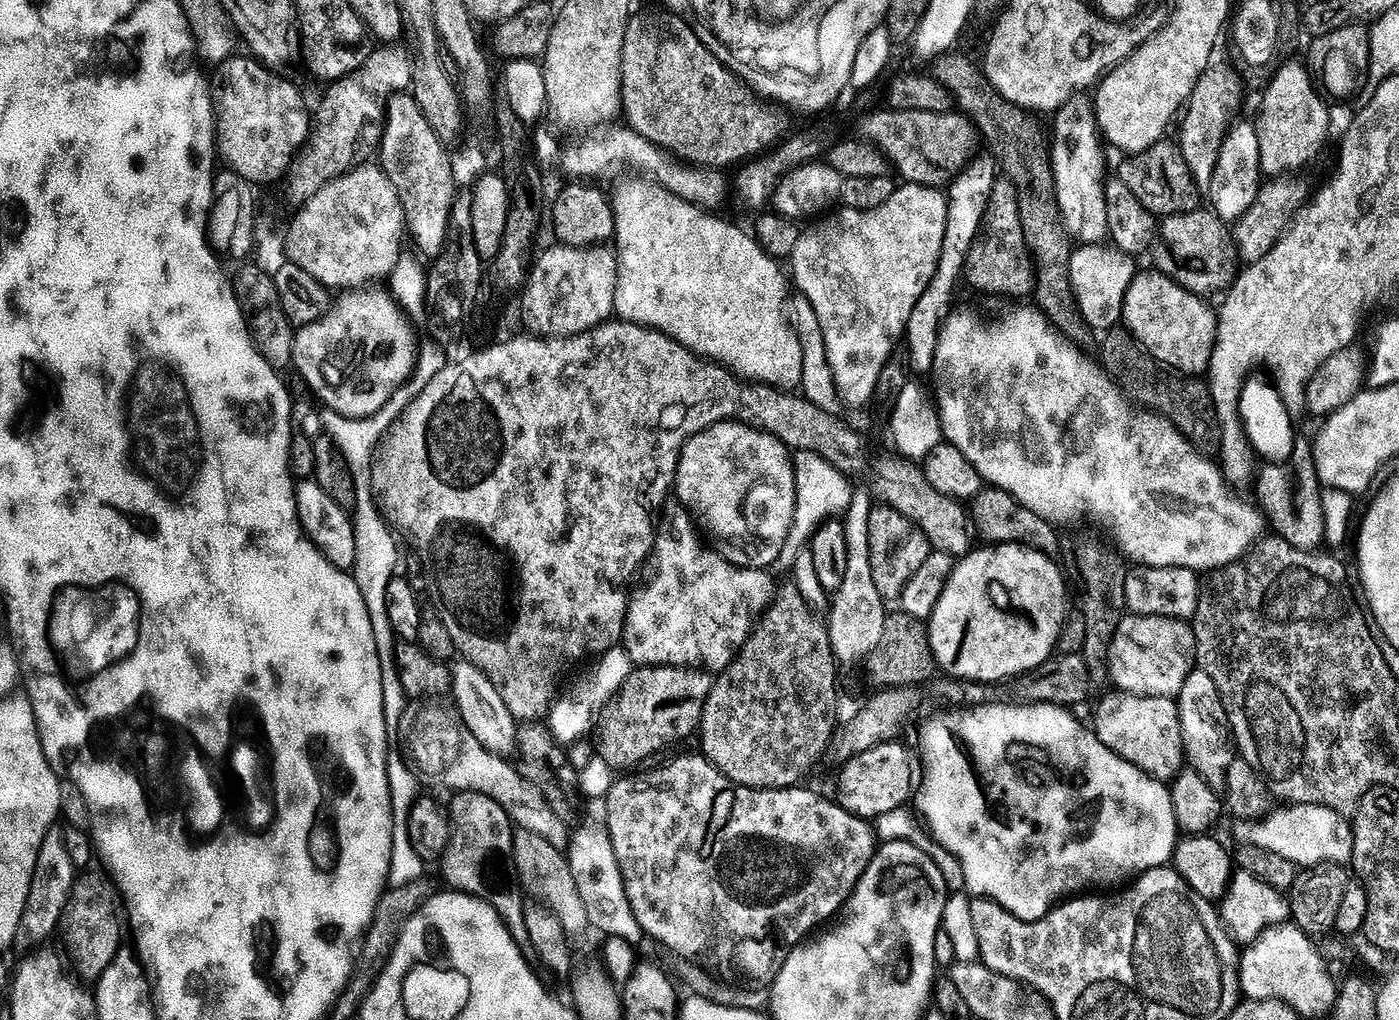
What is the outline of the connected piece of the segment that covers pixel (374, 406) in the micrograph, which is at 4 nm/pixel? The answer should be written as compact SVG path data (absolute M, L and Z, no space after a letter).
M380 294L372 300L364 300L361 316L332 316L332 320L324 318L324 323L319 326L320 328L308 328L308 332L304 332L308 340L300 340L300 344L304 344L304 348L300 348L300 356L307 360L314 358L313 366L318 366L322 370L320 378L329 386L325 391L325 399L339 408L341 414L353 422L367 420L383 413L392 397L403 389L400 387L408 379L413 379L417 371L417 329L404 314L400 304L391 295Z

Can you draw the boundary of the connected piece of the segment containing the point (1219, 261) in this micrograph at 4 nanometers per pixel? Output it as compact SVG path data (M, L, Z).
M1193 210L1165 216L1159 225L1158 236L1161 241L1164 239L1169 254L1173 256L1172 265L1166 268L1167 275L1189 292L1205 294L1214 291L1219 284L1231 285L1241 271L1236 239L1230 228L1212 212Z

